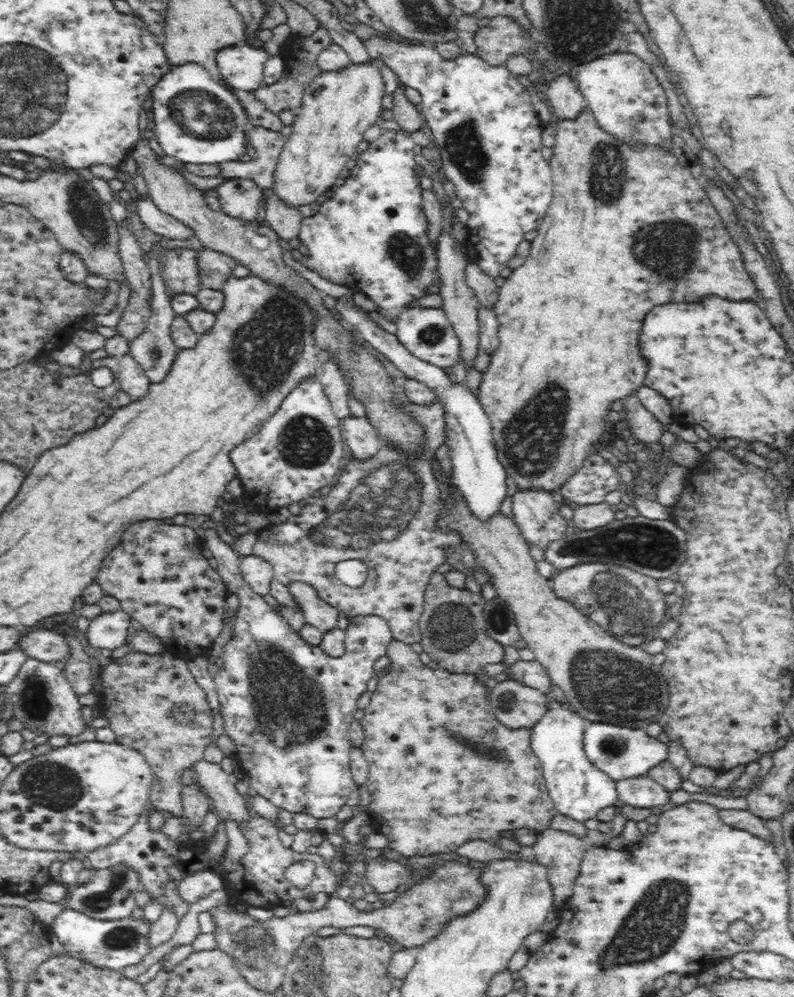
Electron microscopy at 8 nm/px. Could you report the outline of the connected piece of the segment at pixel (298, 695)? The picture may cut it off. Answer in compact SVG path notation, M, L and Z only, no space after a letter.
M203 525L202 531L204 531L204 539L208 549L211 551L212 556L217 561L217 568L215 569L222 575L222 579L226 583L227 589L230 594L237 594L239 596L239 608L236 612L237 616L233 624L233 636L228 644L224 646L224 652L222 652L221 658L224 664L217 674L213 677L214 683L216 684L217 695L221 705L222 720L224 721L224 732L236 744L236 757L235 762L237 765L245 770L246 782L250 787L250 791L258 793L266 797L270 802L280 809L288 810L293 813L310 813L316 818L330 818L334 817L340 808L346 804L350 793L357 789L356 782L353 780L352 769L350 768L350 752L353 748L352 743L348 737L348 726L353 722L353 712L357 709L357 701L362 696L363 692L366 692L368 681L376 674L374 671L374 664L385 656L386 650L393 640L390 625L384 617L376 615L376 613L370 613L369 615L356 615L349 617L349 626L345 631L345 654L340 658L333 658L327 656L319 647L312 647L306 644L297 631L289 626L287 620L281 618L281 614L276 608L271 607L264 601L264 599L256 594L250 585L244 580L242 573L239 569L238 556L234 554L234 549L227 543L224 543L220 539L218 533L216 533L216 527L212 525Z

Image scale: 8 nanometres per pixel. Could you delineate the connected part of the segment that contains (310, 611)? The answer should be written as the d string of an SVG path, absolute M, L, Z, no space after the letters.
M298 579L290 581L286 593L287 597L295 600L306 624L315 626L323 633L337 626L339 611L322 600L316 588L310 583Z

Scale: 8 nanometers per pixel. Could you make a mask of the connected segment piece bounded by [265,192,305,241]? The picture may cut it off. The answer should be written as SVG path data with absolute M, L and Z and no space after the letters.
M274 192L269 197L265 212L268 226L282 240L289 241L299 237L305 218L293 207L284 207Z

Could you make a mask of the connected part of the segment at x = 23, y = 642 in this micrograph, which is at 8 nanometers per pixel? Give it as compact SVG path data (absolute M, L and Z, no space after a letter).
M37 629L16 640L16 648L28 658L42 662L65 661L70 649L61 634L49 629Z

